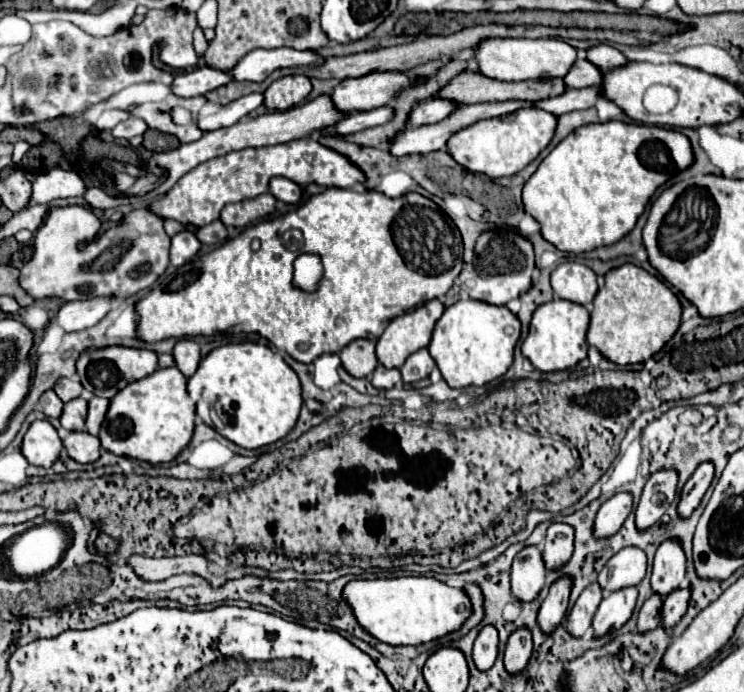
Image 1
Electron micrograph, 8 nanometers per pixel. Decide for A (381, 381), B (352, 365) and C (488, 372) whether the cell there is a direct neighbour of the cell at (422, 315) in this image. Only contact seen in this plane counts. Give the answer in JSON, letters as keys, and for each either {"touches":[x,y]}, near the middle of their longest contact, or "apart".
{"A":{"touches":[388,368]},"B":{"touches":[376,353]},"C":{"touches":[434,327]}}

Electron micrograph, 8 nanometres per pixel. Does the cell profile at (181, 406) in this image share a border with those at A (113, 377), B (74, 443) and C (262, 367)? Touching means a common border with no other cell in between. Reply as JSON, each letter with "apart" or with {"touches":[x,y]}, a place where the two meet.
{"A":{"touches":[132,382]},"B":{"touches":[99,441]},"C":{"touches":[191,397]}}

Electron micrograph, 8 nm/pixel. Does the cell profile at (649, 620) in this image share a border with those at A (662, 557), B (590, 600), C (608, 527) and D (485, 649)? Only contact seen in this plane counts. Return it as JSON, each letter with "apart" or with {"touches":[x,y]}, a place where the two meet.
{"A":{"touches":[658,594]},"B":"apart","C":"apart","D":"apart"}

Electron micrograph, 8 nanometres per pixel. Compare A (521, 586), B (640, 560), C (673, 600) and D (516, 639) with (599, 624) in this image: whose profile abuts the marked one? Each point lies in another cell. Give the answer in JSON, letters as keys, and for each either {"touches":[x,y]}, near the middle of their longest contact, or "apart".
{"A":"apart","B":{"touches":[620,588]},"C":"apart","D":"apart"}

